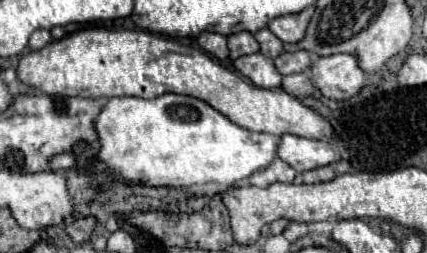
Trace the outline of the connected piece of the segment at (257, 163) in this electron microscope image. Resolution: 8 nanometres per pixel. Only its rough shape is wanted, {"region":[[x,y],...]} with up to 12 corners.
{"region":[[183,94],[111,98],[97,158],[121,180],[235,186],[277,158]]}

